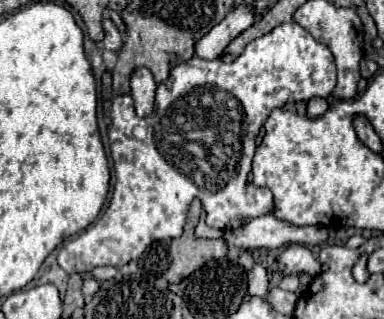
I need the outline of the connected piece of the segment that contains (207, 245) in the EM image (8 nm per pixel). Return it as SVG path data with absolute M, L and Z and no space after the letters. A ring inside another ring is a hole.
M198 199L192 201L182 237L172 243L172 267L168 267L168 279L186 279L200 269L208 259L220 259L226 255L226 243L218 239L196 239L194 227L198 225L202 205Z

